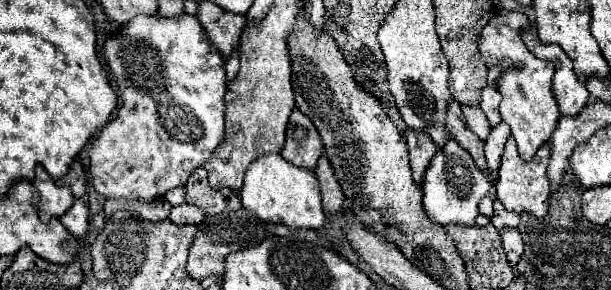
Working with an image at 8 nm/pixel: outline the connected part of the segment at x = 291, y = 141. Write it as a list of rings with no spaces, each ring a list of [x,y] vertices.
[[[298,108],[292,110],[288,130],[286,130],[286,146],[282,148],[284,160],[314,170],[320,154],[322,154],[322,140],[308,116],[304,116]]]

